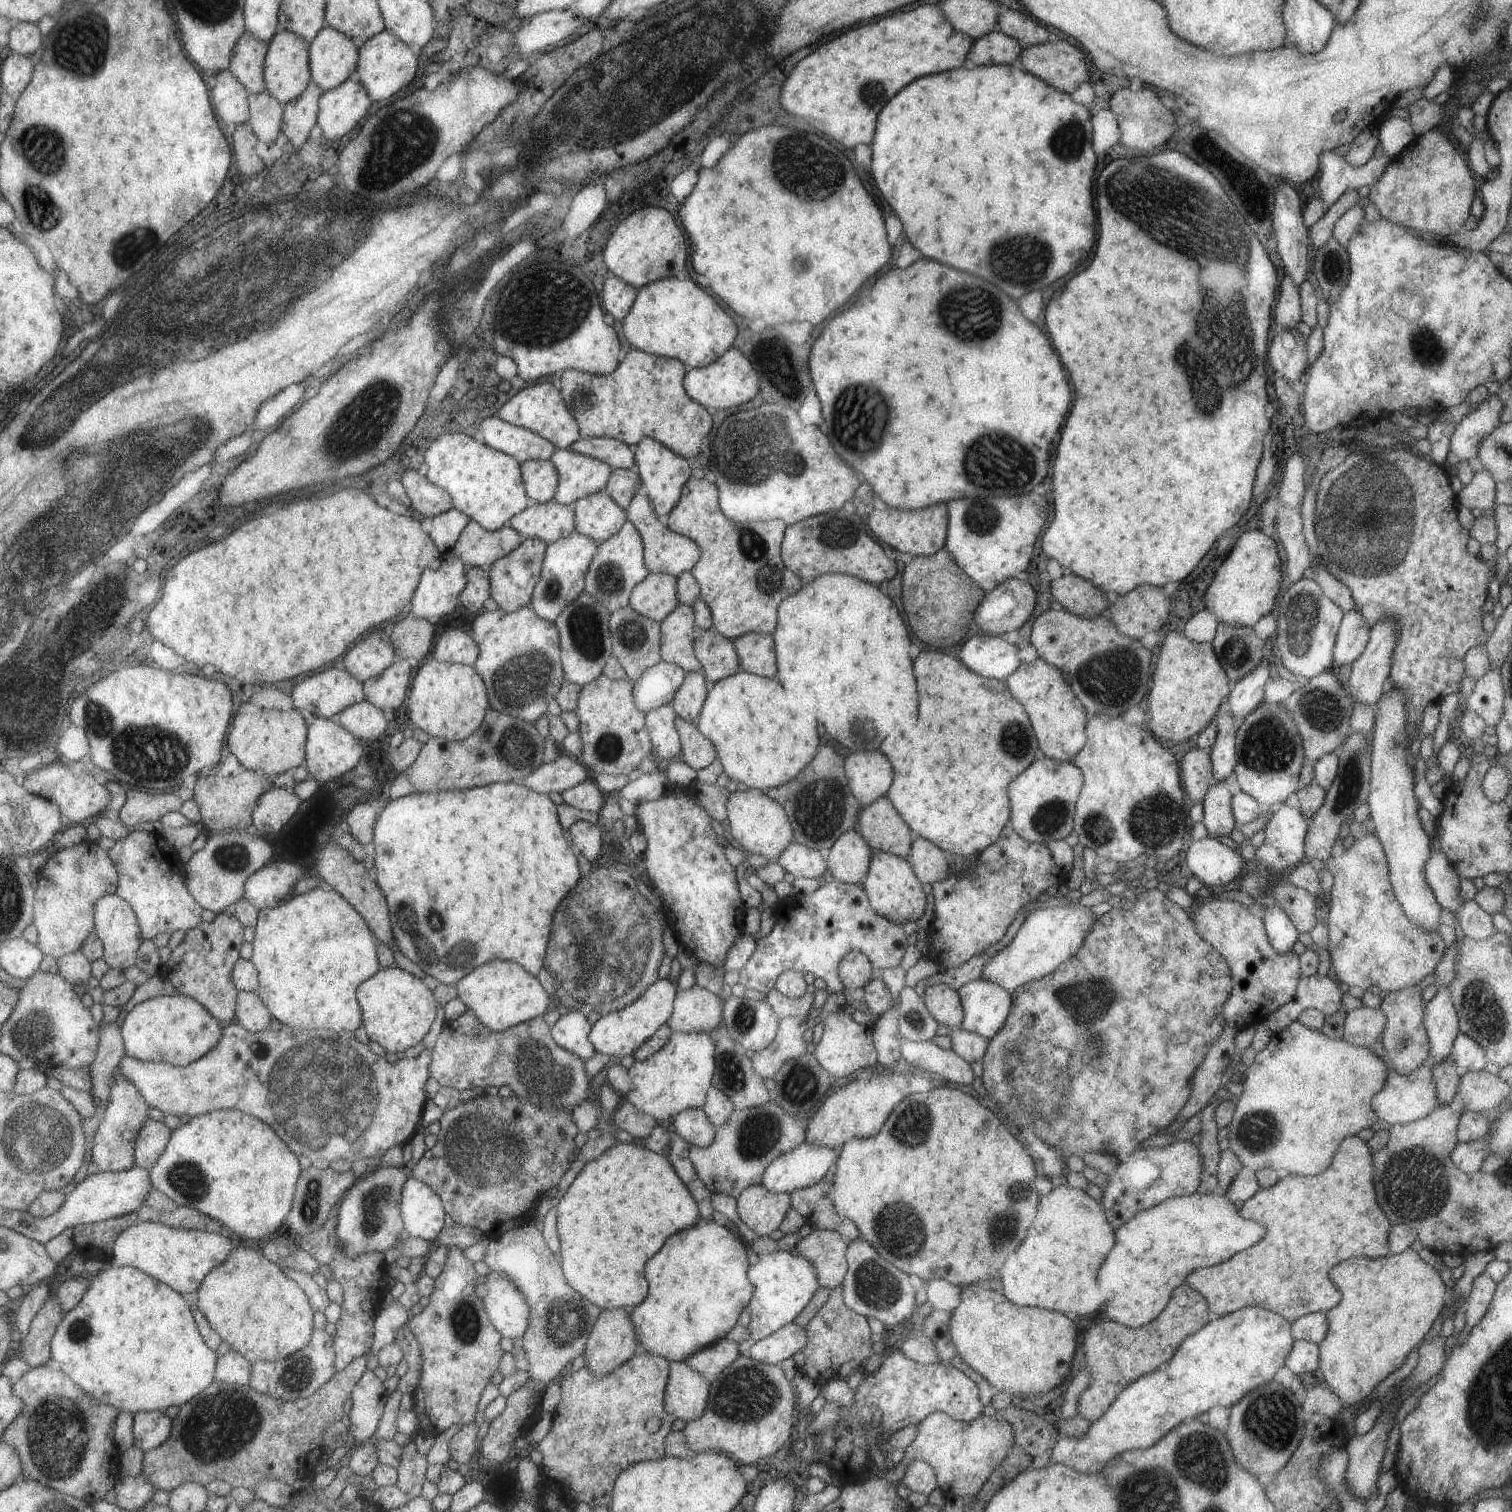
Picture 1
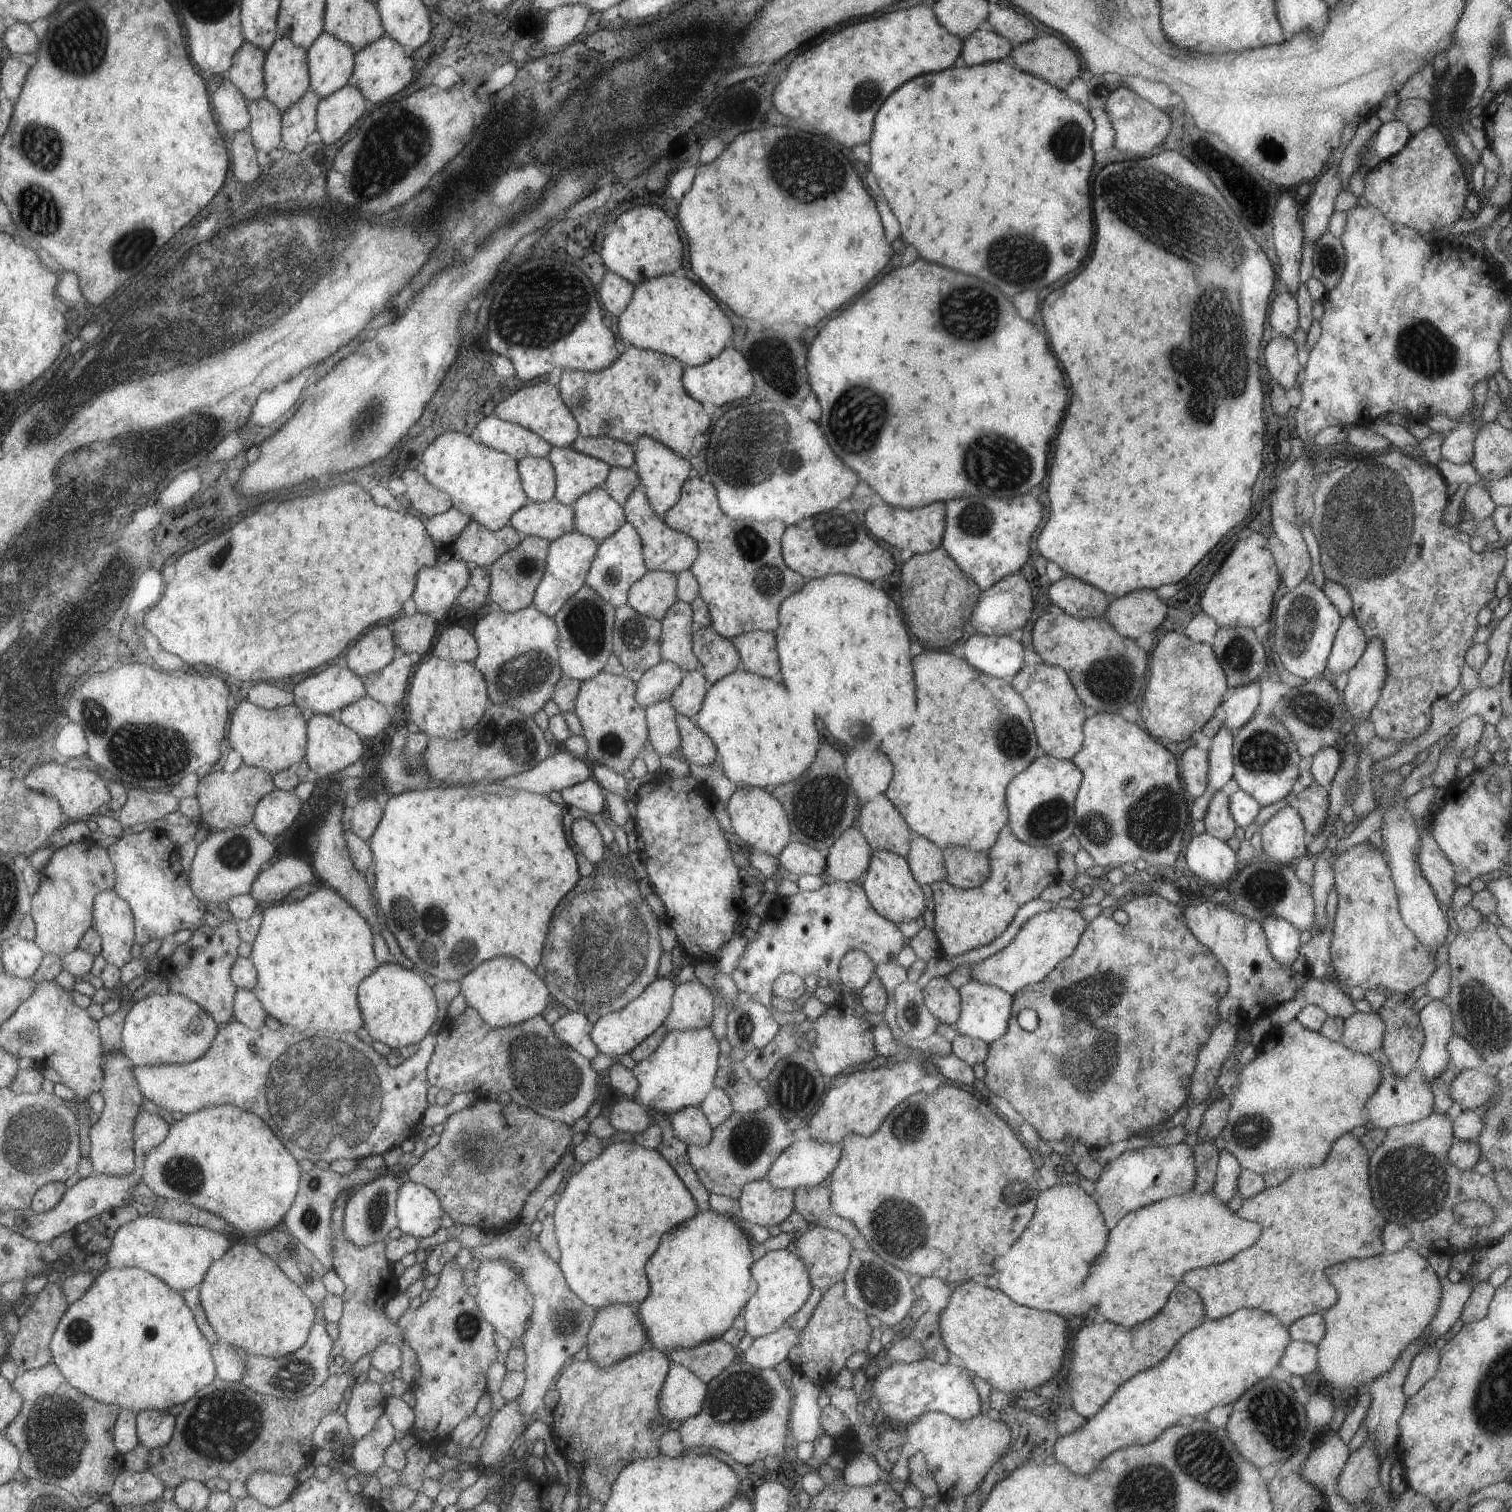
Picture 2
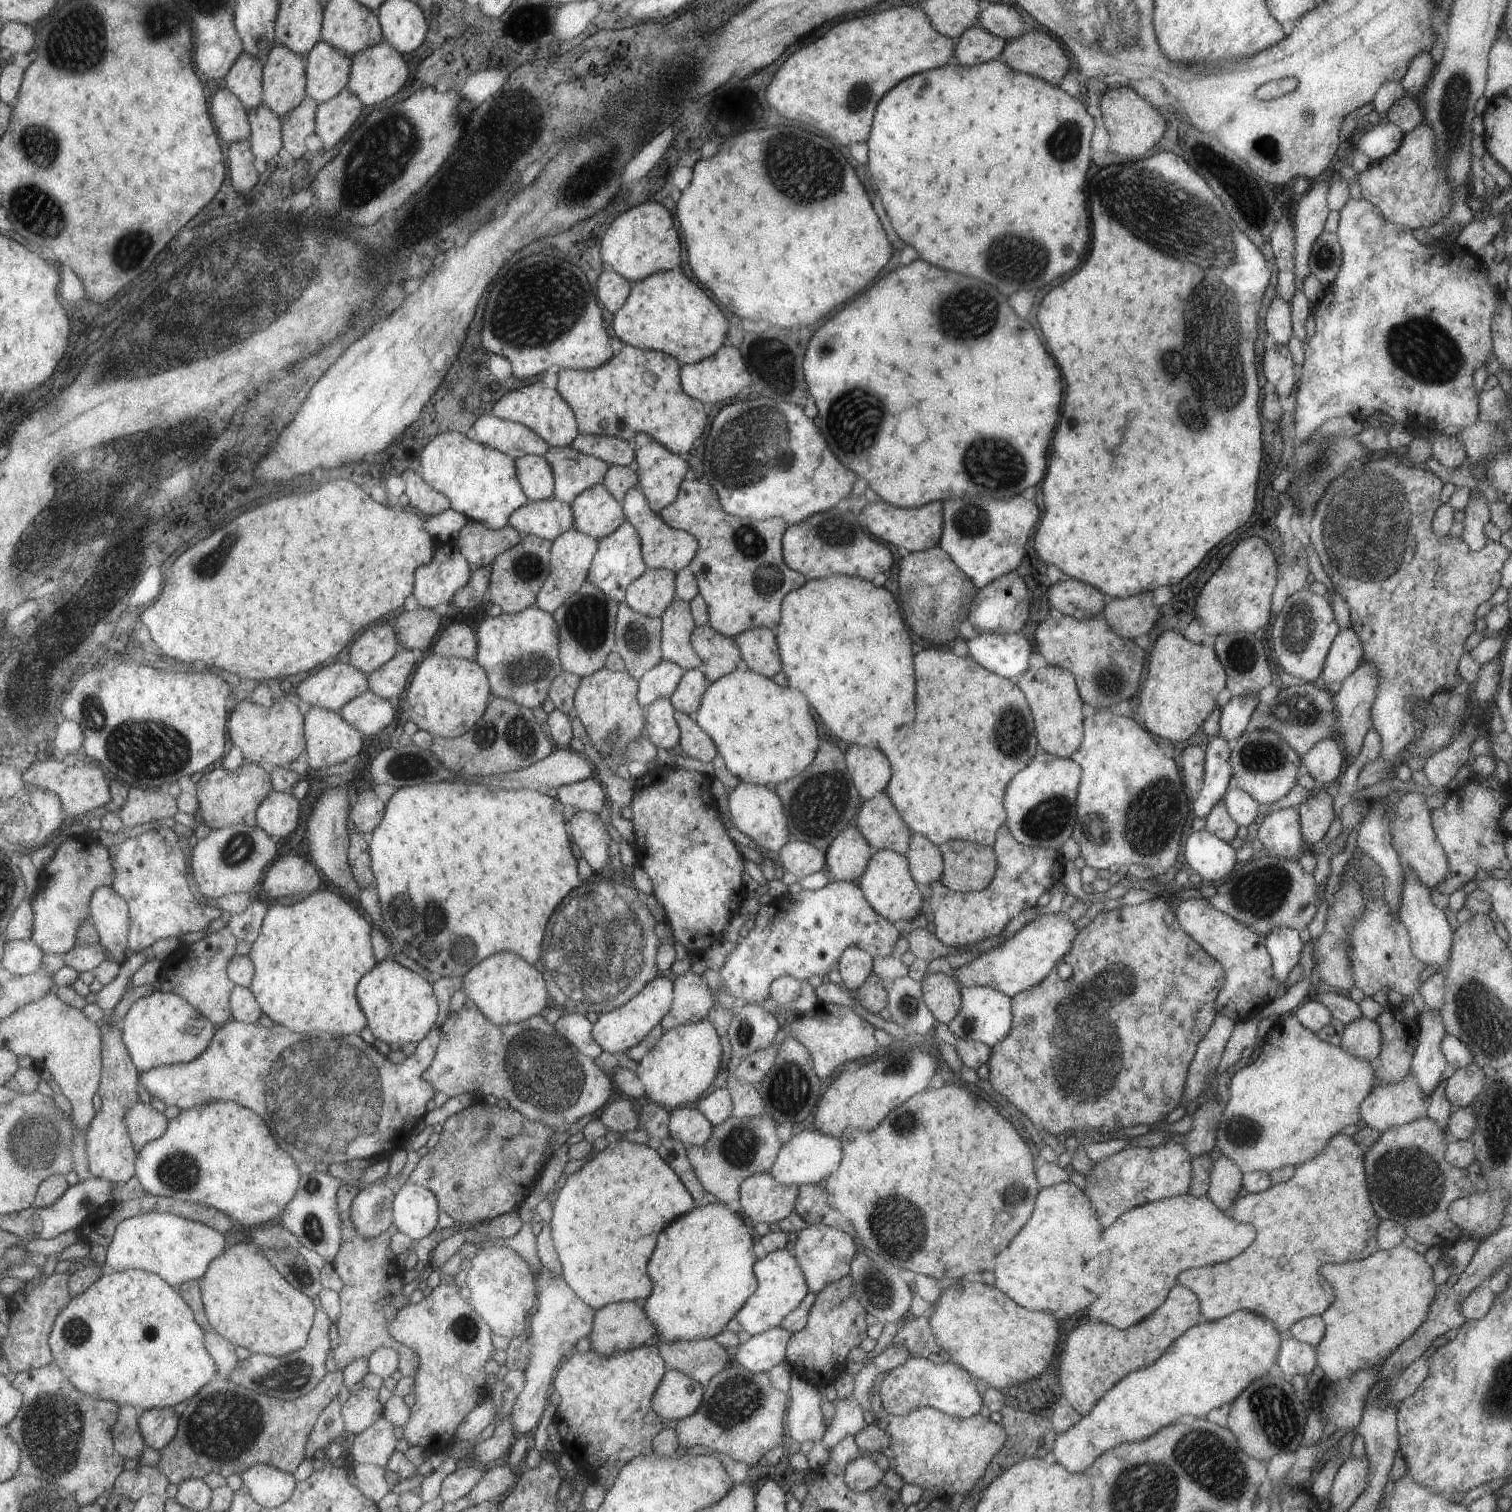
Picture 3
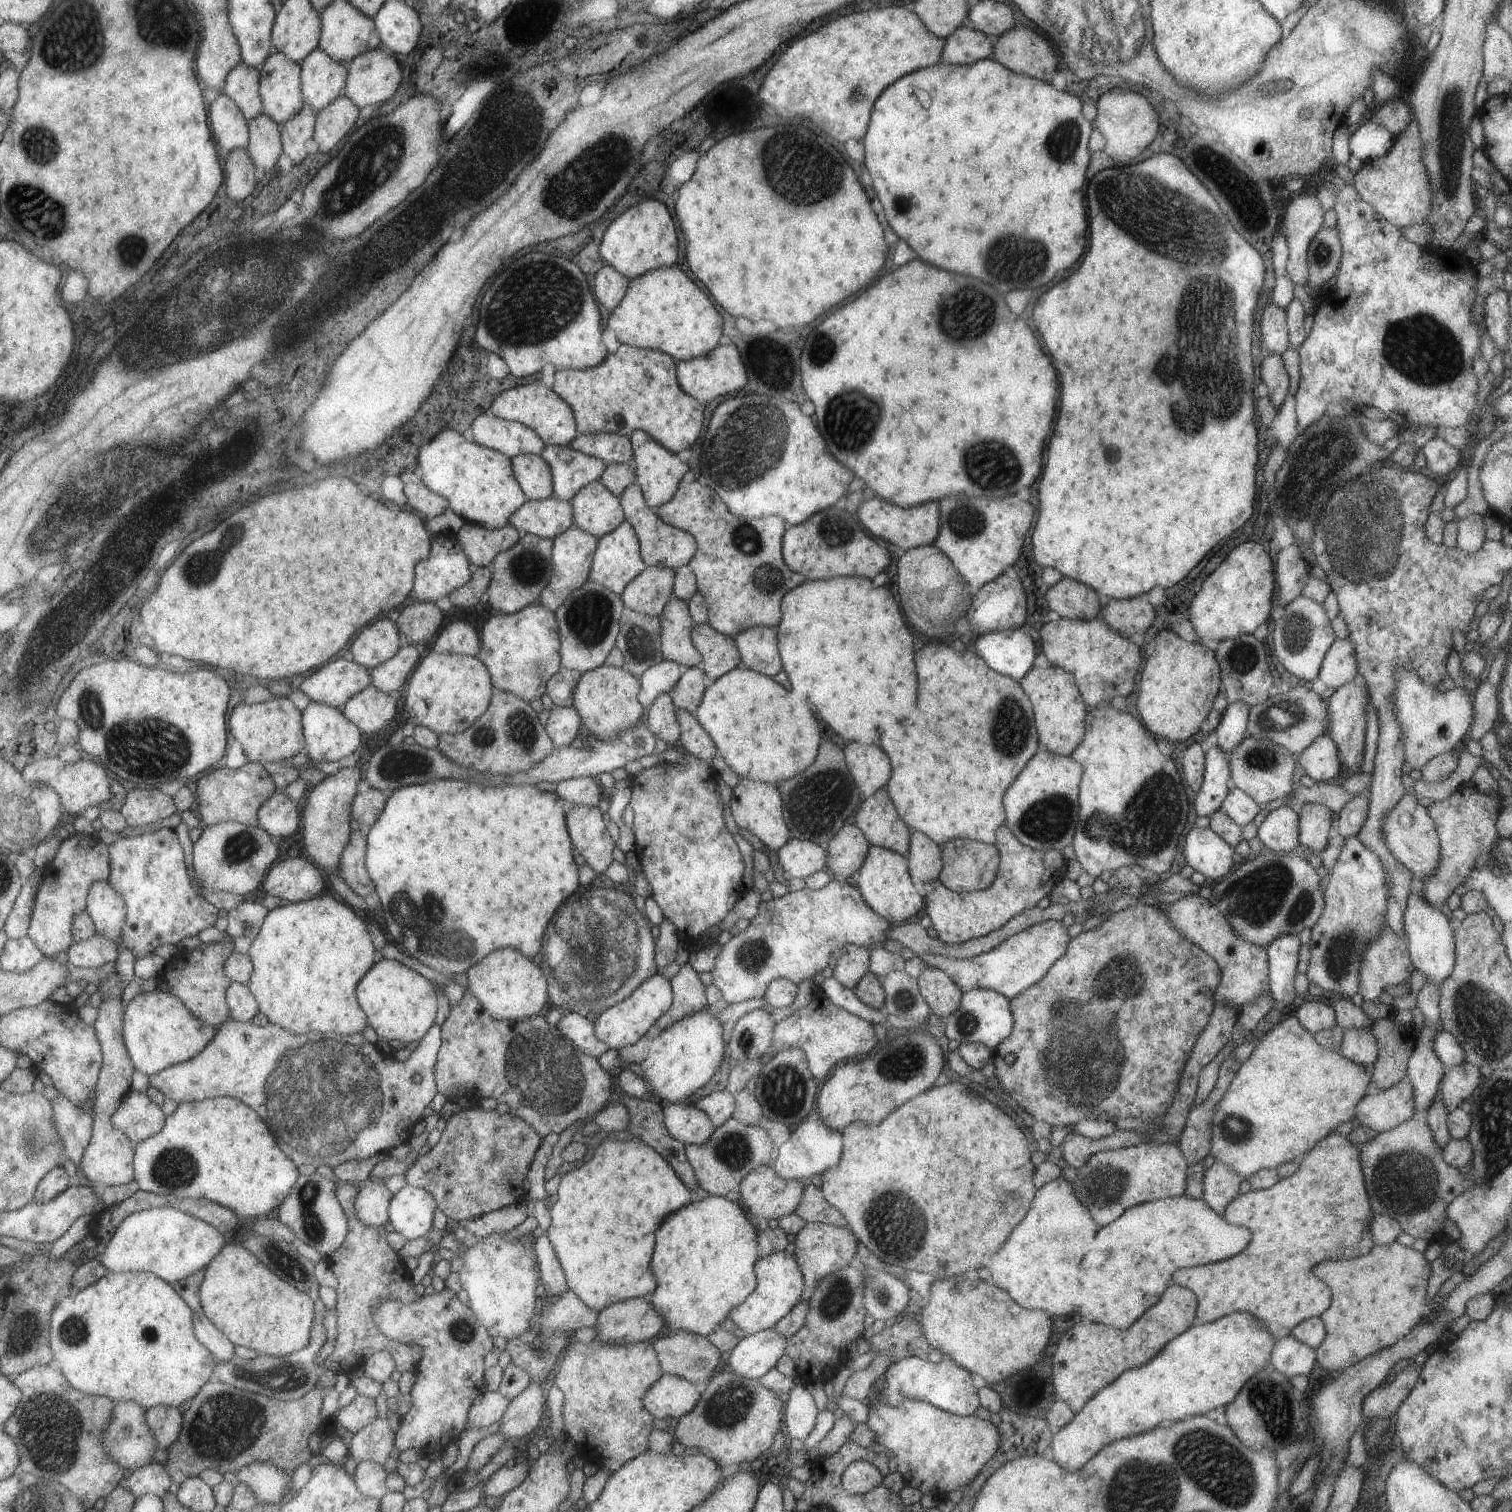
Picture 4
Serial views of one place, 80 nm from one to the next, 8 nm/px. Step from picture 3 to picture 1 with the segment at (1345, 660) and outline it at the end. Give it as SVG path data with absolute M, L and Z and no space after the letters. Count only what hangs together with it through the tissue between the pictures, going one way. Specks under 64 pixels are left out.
M1352 607L1345 611L1335 636L1333 646L1332 667L1338 667L1353 663L1365 649L1370 628L1365 626L1365 620L1359 616L1357 610Z

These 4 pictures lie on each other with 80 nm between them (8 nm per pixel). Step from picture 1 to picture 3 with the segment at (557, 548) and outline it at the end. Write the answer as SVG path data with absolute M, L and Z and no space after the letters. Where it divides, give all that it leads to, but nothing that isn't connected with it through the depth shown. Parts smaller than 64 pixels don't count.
M574 526L554 538L550 548L549 574L537 591L533 606L552 614L570 594L577 592L586 580L590 562L597 547L598 540L596 538L582 533Z

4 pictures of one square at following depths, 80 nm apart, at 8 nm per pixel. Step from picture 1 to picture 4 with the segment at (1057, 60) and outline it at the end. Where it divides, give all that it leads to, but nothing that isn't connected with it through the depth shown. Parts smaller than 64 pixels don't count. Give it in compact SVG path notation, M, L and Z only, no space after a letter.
M1019 24L995 38L992 59L1015 74L1048 83L1059 68L1051 44L1037 32Z

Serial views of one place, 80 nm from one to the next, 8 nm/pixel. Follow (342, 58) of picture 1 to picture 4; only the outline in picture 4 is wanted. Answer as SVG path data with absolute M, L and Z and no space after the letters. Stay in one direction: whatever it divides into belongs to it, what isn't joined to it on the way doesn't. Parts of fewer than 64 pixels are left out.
M315 47L300 63L301 94L303 102L308 102L309 106L317 112L327 106L334 98L343 94L346 81L346 64L336 61L324 50Z

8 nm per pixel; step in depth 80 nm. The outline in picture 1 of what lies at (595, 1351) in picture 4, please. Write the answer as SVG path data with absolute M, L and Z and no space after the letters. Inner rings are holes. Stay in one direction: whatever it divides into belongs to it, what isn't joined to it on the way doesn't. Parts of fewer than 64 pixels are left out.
M642 1352L641 1354L637 1354L637 1356L633 1356L629 1358L626 1362L623 1362L621 1366L617 1366L614 1370L611 1370L609 1374L605 1374L605 1376L595 1376L586 1365L582 1368L579 1368L577 1371L572 1371L570 1369L566 1369L564 1373L558 1379L559 1388L561 1390L560 1393L560 1402L559 1405L555 1408L555 1411L552 1416L552 1426L549 1432L545 1434L545 1437L534 1446L539 1449L541 1452L541 1462L537 1466L539 1470L540 1478L542 1479L541 1485L544 1493L553 1492L558 1499L561 1500L561 1503L567 1506L569 1503L573 1503L575 1505L578 1504L587 1504L590 1509L595 1508L595 1506L601 1507L609 1507L609 1503L611 1503L612 1489L617 1479L617 1476L621 1473L621 1470L625 1470L630 1465L635 1464L635 1462L642 1461L653 1461L658 1460L665 1456L665 1450L663 1446L663 1442L665 1441L665 1436L669 1434L671 1431L671 1424L673 1424L674 1419L669 1417L663 1408L663 1394L665 1391L665 1386L667 1385L667 1376L668 1376L668 1361L665 1358L661 1358L661 1356L657 1356L657 1354L649 1354L649 1352ZM652 1416L655 1418L659 1418L659 1422L661 1426L659 1426L659 1430L656 1433L649 1434L647 1430L645 1430L645 1422L649 1420Z

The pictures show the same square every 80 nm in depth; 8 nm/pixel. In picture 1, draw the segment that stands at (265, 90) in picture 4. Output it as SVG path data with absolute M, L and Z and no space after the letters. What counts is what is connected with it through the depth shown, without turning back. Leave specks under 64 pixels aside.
M277 30L269 41L263 64L265 89L269 96L273 96L281 105L297 98L309 86L310 70L308 62L308 44L289 30Z

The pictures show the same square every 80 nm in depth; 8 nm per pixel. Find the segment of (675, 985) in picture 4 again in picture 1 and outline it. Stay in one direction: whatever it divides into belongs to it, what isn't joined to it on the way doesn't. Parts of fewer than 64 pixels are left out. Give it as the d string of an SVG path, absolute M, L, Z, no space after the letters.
M693 984L691 988L687 990L678 990L673 1000L673 1011L667 1020L666 1025L673 1031L681 1033L706 1033L710 1034L711 1030L717 1028L717 1024L721 1022L721 1010L723 1002L703 988L699 988L697 984Z

